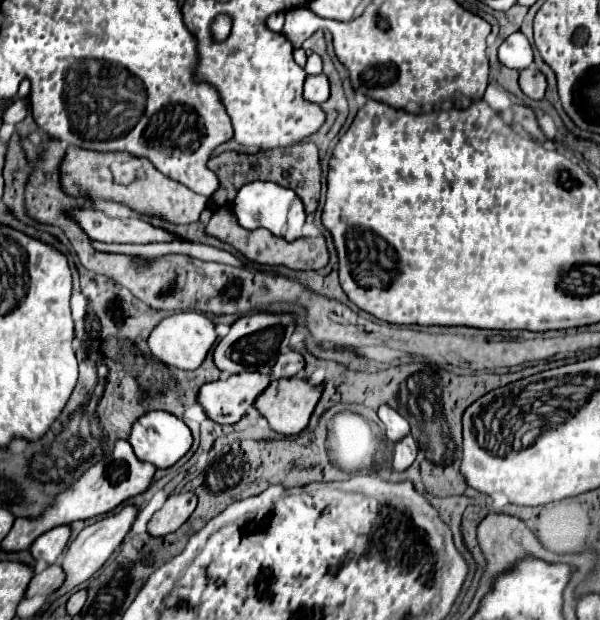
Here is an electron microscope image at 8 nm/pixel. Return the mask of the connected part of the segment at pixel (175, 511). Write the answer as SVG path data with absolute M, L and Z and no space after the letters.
M180 493L170 495L166 503L152 515L148 523L148 533L152 537L164 537L176 531L196 509L196 495L194 493Z

